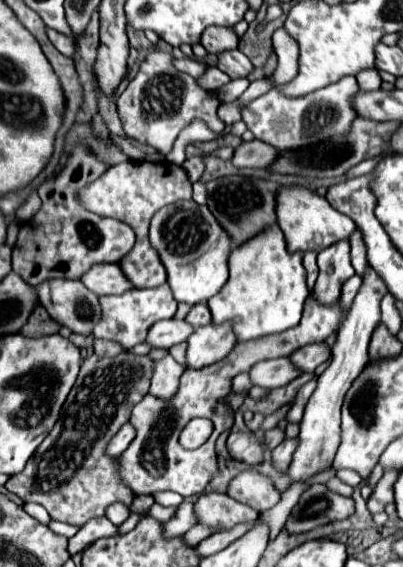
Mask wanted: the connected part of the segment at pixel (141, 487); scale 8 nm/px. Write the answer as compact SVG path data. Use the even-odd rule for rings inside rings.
M307 299L299 327L283 331L283 335L267 335L267 339L237 343L225 359L201 369L185 369L177 393L167 401L147 393L131 411L129 423L135 427L137 435L117 461L117 473L121 477L121 483L127 485L135 495L151 495L165 489L175 491L183 497L201 495L217 469L215 441L225 429L231 429L233 425L233 411L227 405L219 403L219 399L231 391L231 379L241 371L249 371L257 361L287 357L291 355L291 351L303 345L321 343L339 327L339 323L341 307L319 307L319 303L311 303L311 299ZM197 415L211 419L215 429L205 445L189 451L179 445L179 433ZM149 467L153 469L153 473L147 471Z

